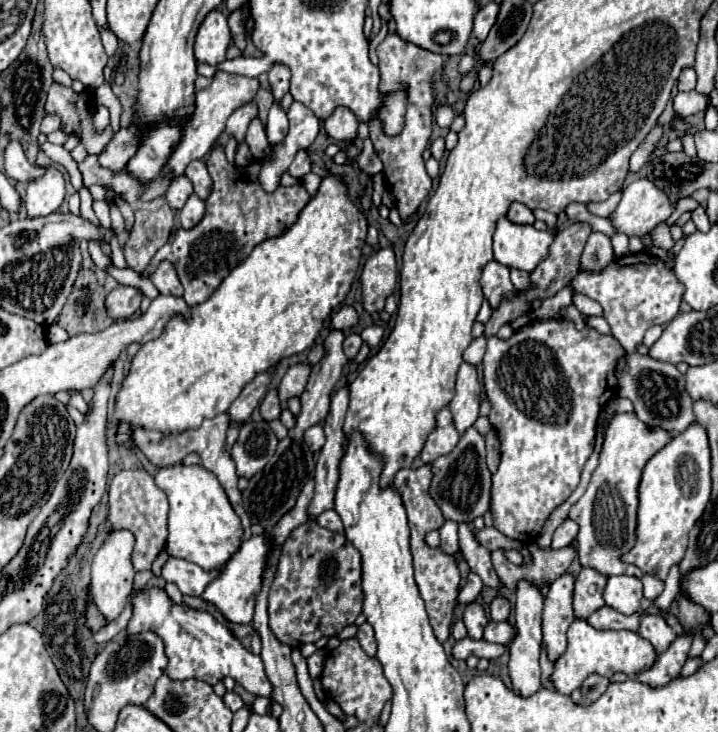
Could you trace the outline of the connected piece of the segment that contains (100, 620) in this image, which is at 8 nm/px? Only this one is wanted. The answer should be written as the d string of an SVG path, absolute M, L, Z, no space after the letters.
M92 603L88 609L86 609L86 615L88 615L88 627L96 633L100 627L104 627L106 625L106 619L98 613L98 609L96 609L96 605Z

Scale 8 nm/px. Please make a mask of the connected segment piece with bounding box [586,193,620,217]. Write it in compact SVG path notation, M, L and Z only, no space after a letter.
M612 193L604 203L588 203L586 207L588 207L588 211L590 211L590 213L594 213L594 215L608 217L608 215L616 209L618 201L620 201L620 193Z

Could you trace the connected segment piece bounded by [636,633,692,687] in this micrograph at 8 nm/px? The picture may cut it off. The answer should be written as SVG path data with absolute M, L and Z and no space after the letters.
M680 633L672 645L658 655L656 663L652 669L640 673L636 679L650 685L650 687L662 687L668 685L672 679L676 679L682 671L682 665L688 659L688 651L692 645L692 635L690 633Z

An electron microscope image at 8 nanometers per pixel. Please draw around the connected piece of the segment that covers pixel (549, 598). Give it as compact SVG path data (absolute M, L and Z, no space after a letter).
M564 573L550 585L550 591L544 599L542 645L552 663L566 651L566 631L570 623L576 619L572 611L572 591L574 591L574 577Z

